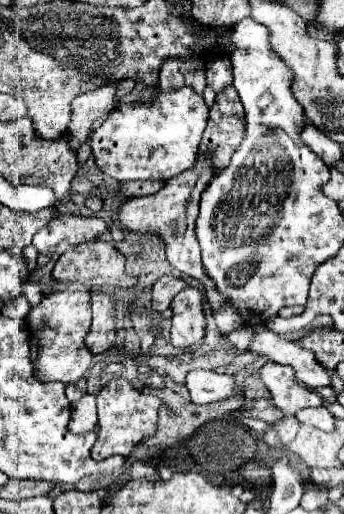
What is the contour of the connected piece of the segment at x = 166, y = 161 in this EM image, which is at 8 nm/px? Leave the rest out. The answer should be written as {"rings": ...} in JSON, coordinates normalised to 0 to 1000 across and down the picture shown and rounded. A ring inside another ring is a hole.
{"rings":[[[555,171],[468,179],[445,206],[398,198],[352,202],[294,245],[265,257],[265,292],[299,339],[363,350],[491,350],[567,319],[584,261],[602,241],[602,206],[590,187]]]}

